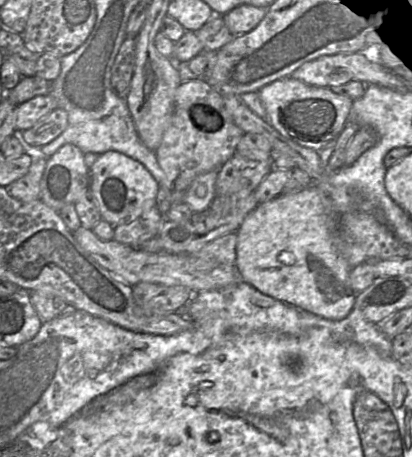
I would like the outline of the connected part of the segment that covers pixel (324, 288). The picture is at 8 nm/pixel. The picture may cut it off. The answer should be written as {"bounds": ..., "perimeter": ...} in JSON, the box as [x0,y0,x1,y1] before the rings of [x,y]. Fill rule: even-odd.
{"bounds":[236,182,357,319],"perimeter":[[[312,182],[308,187],[296,193],[281,193],[279,196],[275,197],[272,200],[264,203],[259,203],[257,207],[247,215],[241,227],[238,229],[236,266],[244,281],[257,288],[259,291],[270,295],[277,300],[309,311],[325,319],[344,319],[354,308],[357,293],[355,293],[350,284],[349,273],[351,271],[351,267],[341,252],[341,239],[338,234],[338,227],[339,214],[336,214],[336,212],[334,211],[326,191],[316,182]]]}

